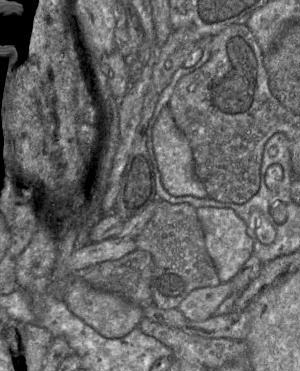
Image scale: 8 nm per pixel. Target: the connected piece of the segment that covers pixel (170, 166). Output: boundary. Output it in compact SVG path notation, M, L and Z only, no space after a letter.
M165 106L152 129L153 150L161 173L164 188L175 197L194 196L208 197L204 185L198 180L194 172L194 159L190 143L185 134L177 127L170 108Z

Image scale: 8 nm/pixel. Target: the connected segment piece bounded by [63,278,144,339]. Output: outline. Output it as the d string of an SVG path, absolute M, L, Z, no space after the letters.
M76 278L67 287L63 301L69 310L87 325L92 327L101 336L109 339L119 339L136 328L144 317L144 309L126 299L98 290L82 278Z

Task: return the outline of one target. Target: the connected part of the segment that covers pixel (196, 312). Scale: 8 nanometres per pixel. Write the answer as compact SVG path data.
M231 282L214 287L198 288L191 291L177 309L191 321L205 321L214 315L220 304L234 293Z

